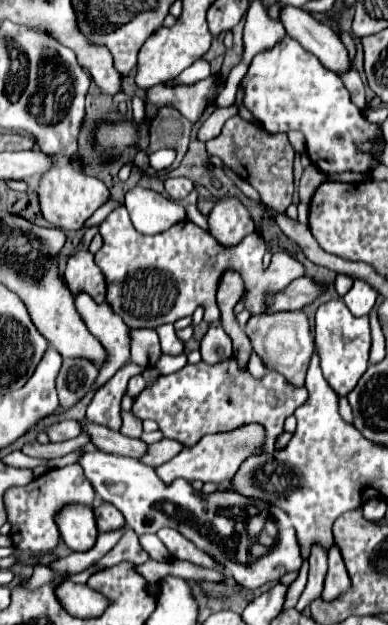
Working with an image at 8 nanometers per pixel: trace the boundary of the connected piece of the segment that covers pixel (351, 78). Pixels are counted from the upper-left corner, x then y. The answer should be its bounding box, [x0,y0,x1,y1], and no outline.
[339,66,365,110]

